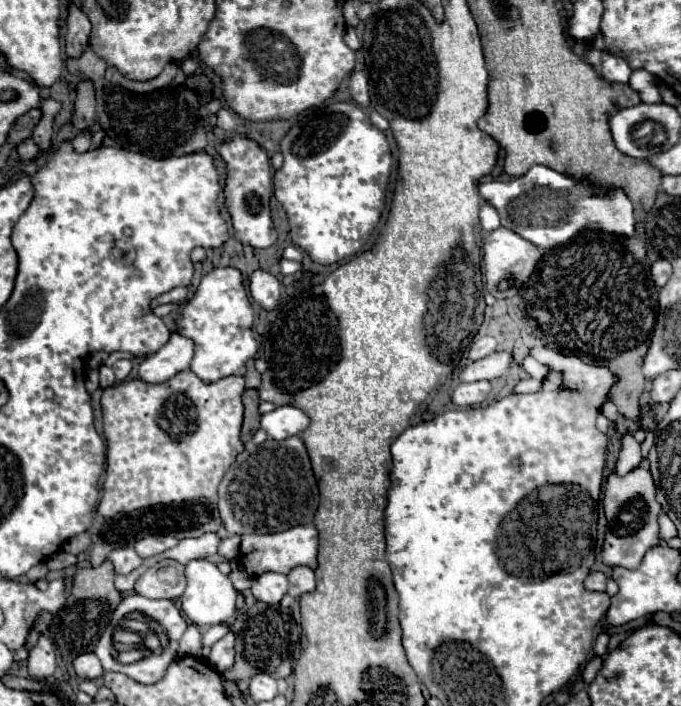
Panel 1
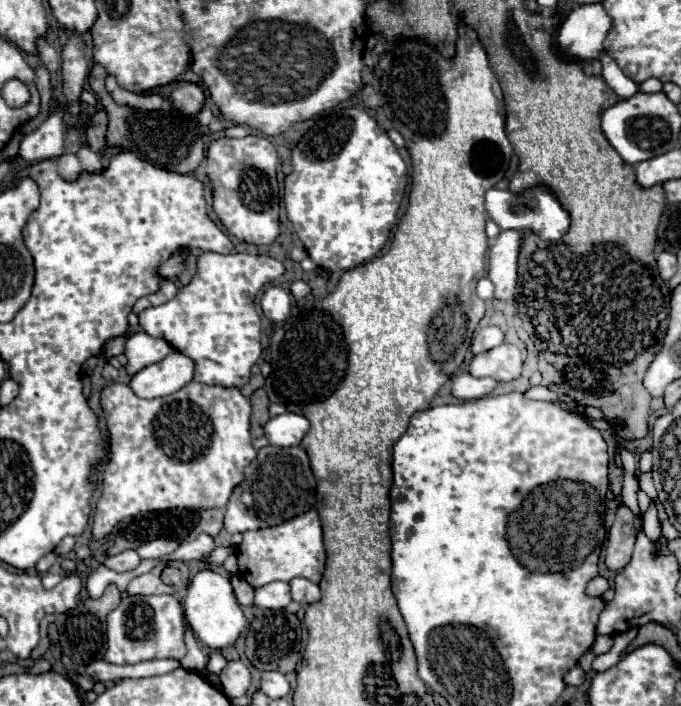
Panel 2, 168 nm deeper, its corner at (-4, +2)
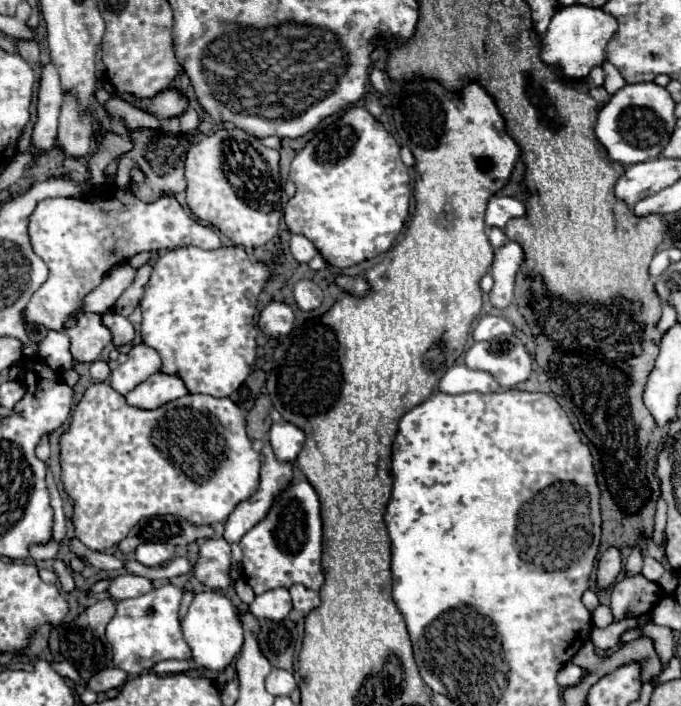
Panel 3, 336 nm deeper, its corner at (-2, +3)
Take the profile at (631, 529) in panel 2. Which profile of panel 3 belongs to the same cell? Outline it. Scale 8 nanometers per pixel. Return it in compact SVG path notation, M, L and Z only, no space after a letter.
M610 548L608 552L604 552L604 556L598 562L598 570L596 570L596 584L600 590L608 590L614 586L614 582L618 580L622 572L622 560L620 560L620 552L616 548Z

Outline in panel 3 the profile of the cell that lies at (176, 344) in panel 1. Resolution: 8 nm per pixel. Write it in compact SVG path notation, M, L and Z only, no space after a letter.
M156 372L146 382L138 384L130 394L126 394L126 402L140 410L156 410L186 394L186 386L182 380L178 380L178 376L162 376Z

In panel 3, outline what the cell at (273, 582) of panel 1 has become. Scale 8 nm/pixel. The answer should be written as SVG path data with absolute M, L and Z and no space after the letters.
M276 588L256 596L250 604L250 612L260 620L284 620L292 610L292 600L286 588Z

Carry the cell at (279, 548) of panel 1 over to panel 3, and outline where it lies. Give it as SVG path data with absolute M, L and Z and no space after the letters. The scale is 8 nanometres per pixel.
M308 480L292 482L278 494L266 518L260 520L250 532L240 540L244 552L244 580L252 586L256 594L264 594L274 588L290 588L294 584L304 584L310 590L320 590L324 584L324 574L320 566L322 558L322 520L318 494Z

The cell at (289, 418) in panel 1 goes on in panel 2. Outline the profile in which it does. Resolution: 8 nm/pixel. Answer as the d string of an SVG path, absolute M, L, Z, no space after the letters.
M282 413L272 417L264 425L264 435L268 441L276 447L288 447L288 445L300 445L302 437L306 435L310 427L310 421L304 415L296 413Z

